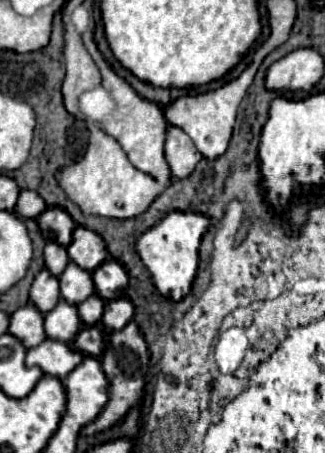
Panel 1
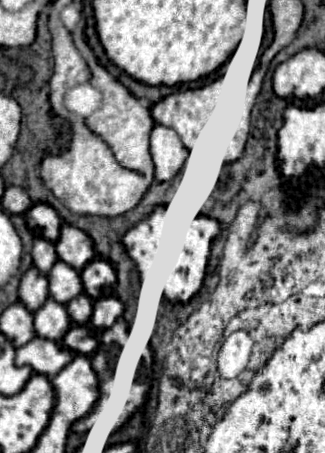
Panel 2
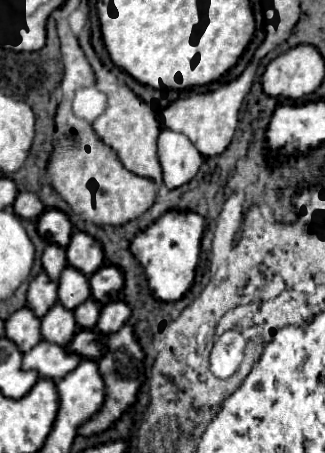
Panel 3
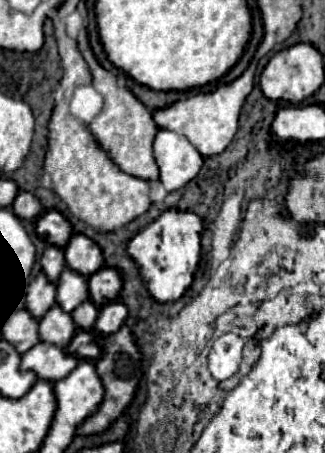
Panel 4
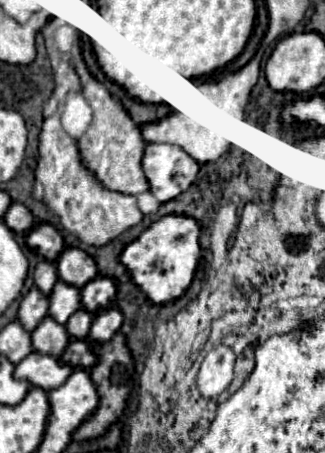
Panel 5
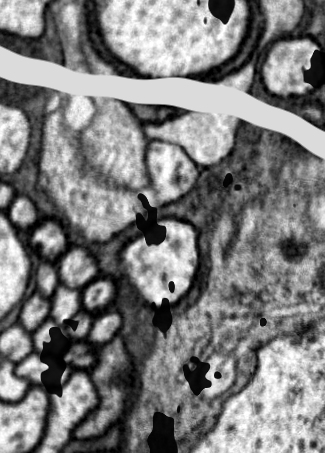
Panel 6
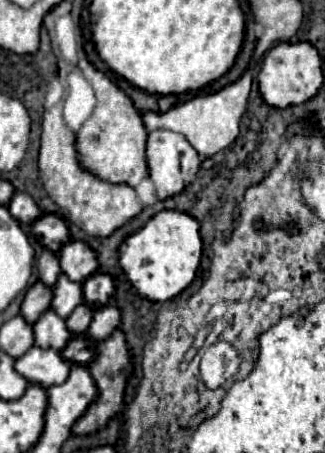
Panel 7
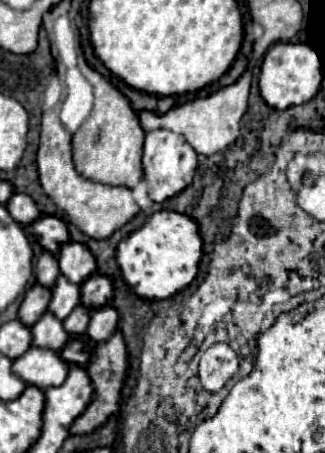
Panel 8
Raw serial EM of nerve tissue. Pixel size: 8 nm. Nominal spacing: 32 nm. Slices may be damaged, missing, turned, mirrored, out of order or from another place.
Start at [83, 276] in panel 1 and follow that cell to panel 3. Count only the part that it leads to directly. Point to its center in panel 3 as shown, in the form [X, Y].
[74, 288]

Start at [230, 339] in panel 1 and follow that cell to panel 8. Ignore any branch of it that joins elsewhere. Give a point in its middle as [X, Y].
[221, 362]

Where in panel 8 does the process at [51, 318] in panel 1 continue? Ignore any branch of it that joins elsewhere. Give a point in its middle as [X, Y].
[49, 332]

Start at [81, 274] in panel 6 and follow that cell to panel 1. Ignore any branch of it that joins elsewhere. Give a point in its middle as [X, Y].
[88, 250]

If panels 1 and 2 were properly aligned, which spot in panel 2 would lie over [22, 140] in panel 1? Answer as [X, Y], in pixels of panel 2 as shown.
[8, 135]

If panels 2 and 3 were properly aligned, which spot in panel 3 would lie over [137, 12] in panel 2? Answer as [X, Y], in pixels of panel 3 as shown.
[142, 14]

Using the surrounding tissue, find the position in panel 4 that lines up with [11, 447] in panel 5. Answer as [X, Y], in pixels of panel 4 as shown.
[14, 442]

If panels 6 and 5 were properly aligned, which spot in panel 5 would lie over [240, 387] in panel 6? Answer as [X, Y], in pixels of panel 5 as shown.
[236, 388]

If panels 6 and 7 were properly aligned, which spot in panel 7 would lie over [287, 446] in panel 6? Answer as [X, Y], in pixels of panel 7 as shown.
[289, 440]

